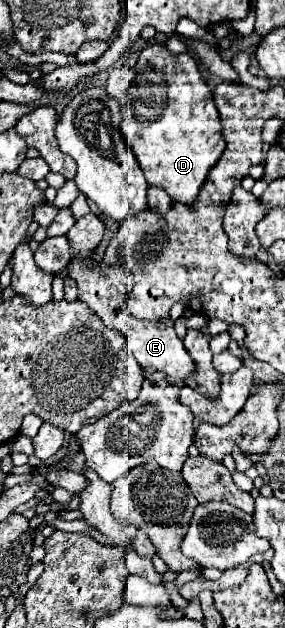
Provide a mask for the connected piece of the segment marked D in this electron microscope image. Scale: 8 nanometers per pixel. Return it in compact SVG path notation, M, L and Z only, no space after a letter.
M149 45L141 51L135 69L121 67L109 73L105 91L121 105L123 137L133 149L149 185L165 189L173 201L191 205L197 199L197 193L201 191L201 185L205 183L209 169L213 169L213 165L219 161L225 149L219 113L213 103L213 93L205 83L203 75L199 73L197 59L191 53L175 55L165 45Z

